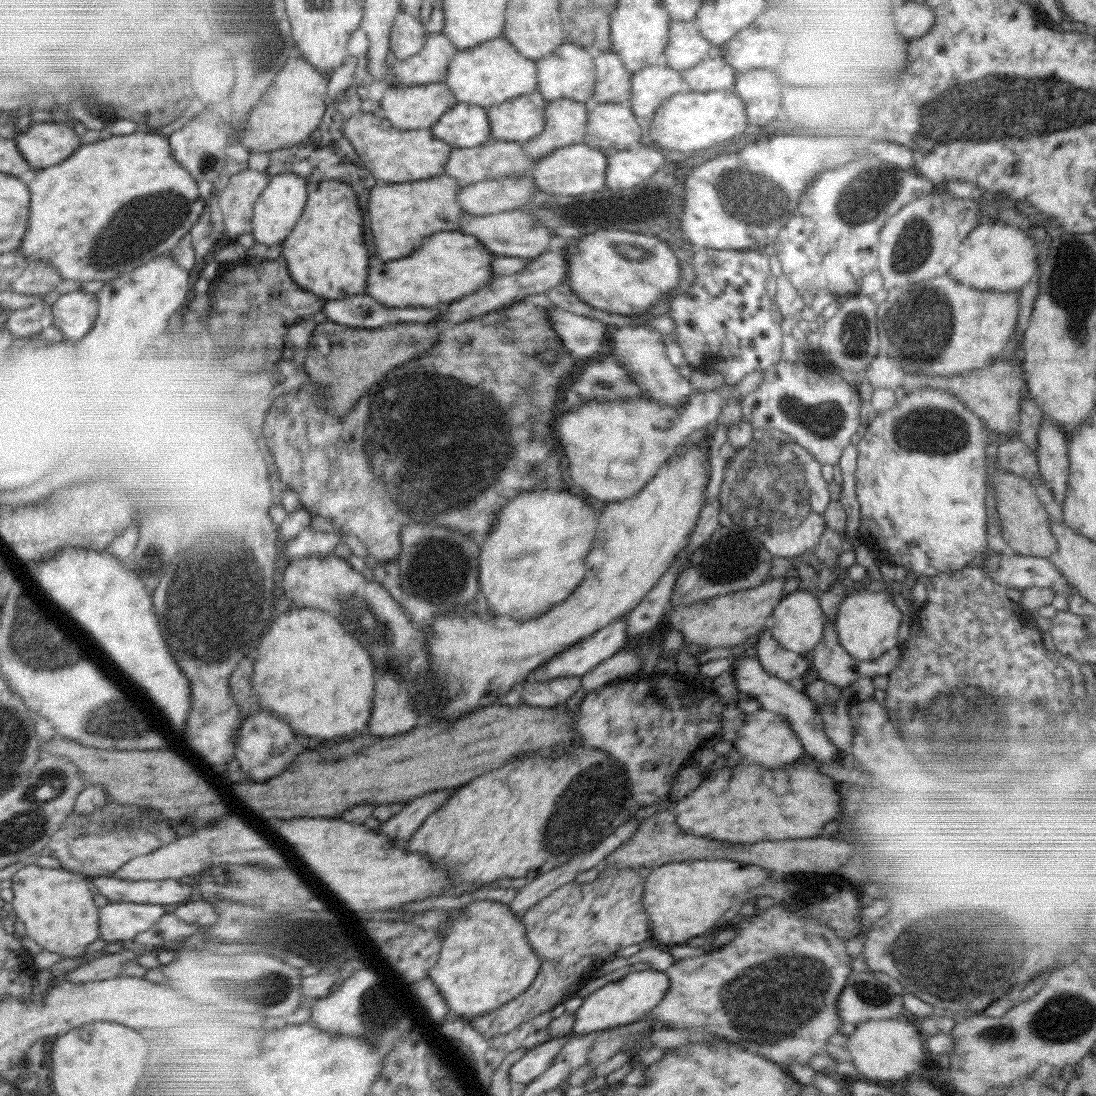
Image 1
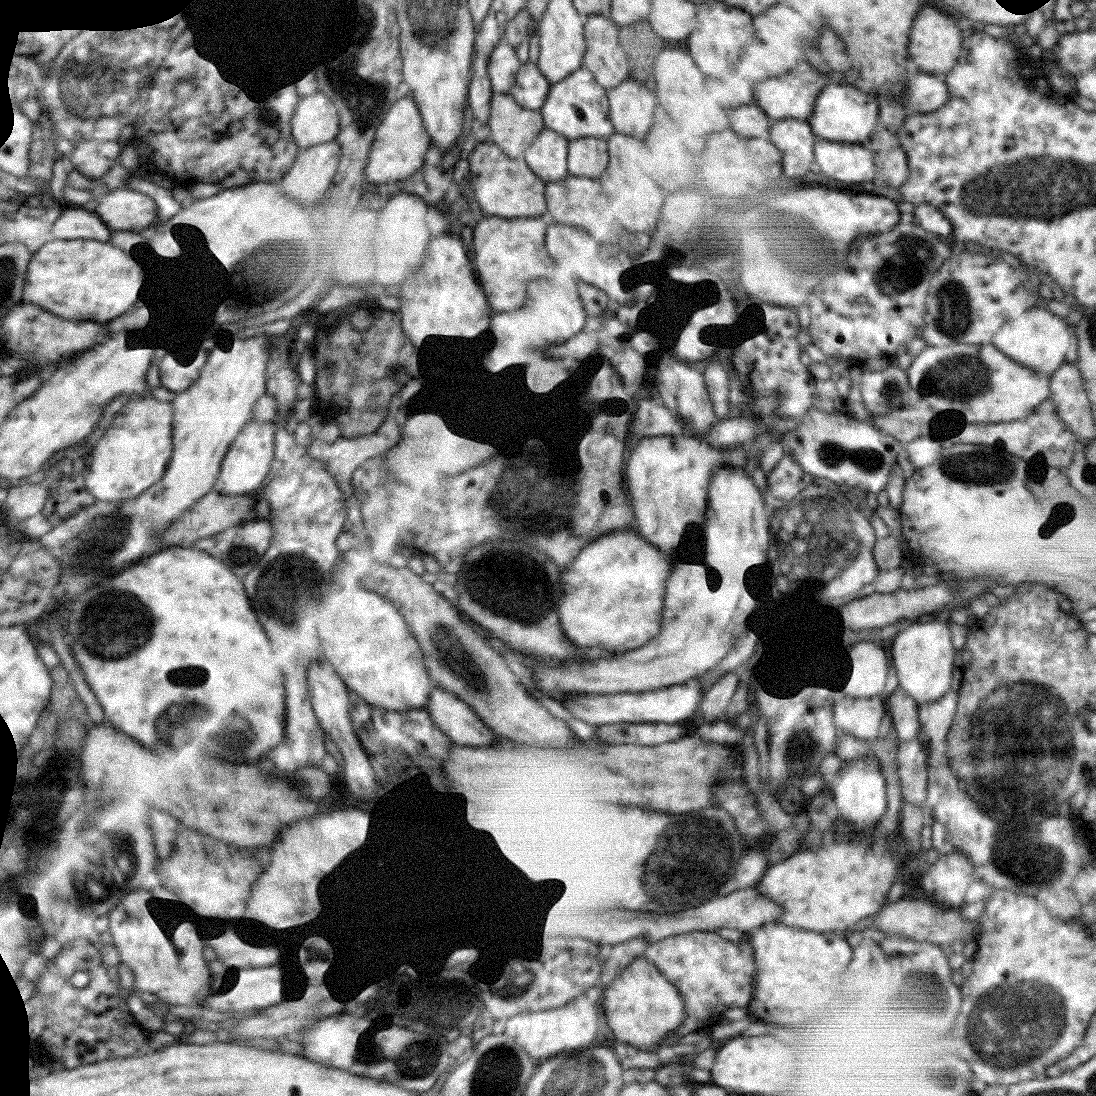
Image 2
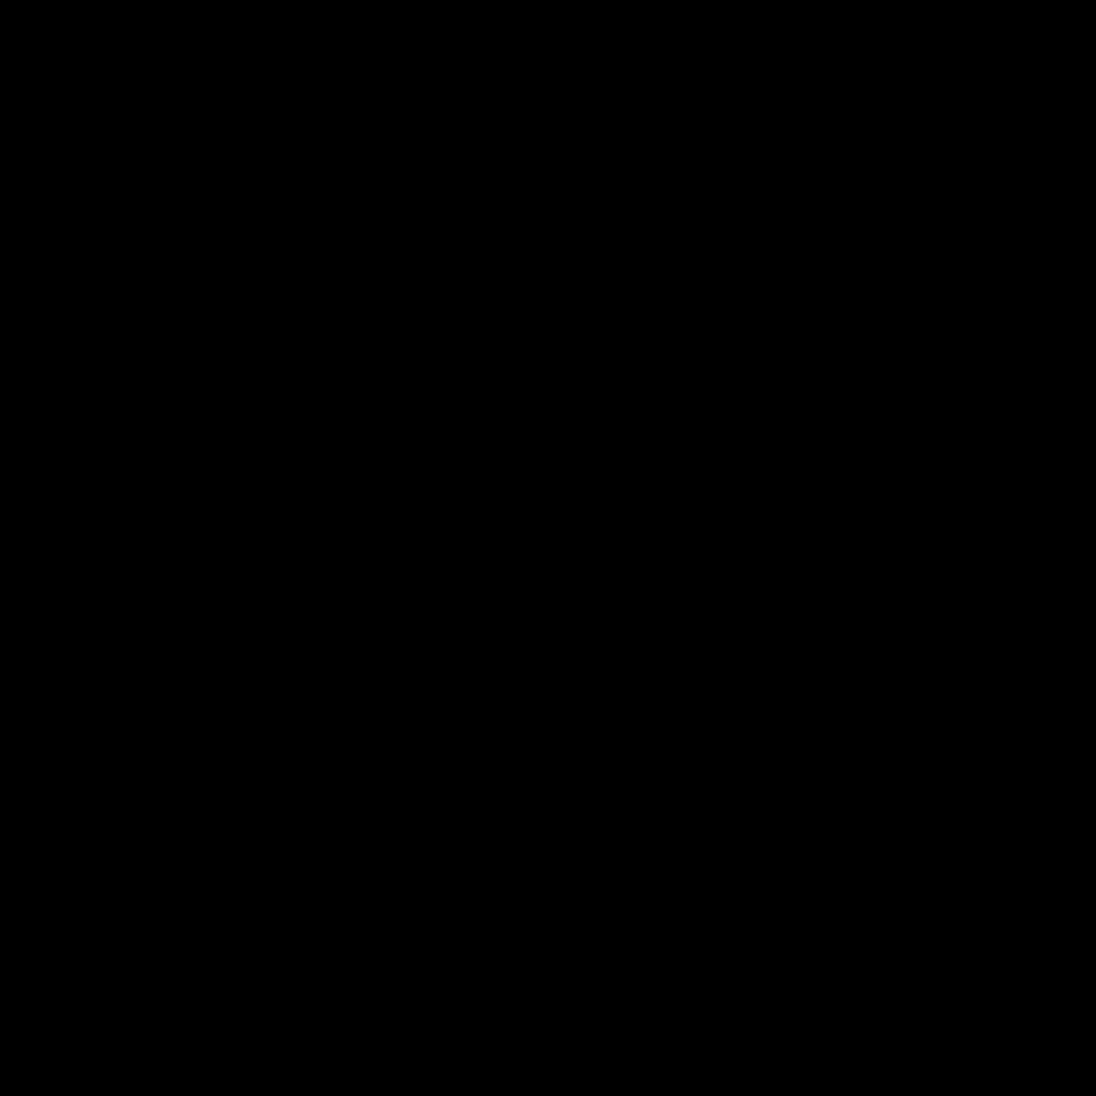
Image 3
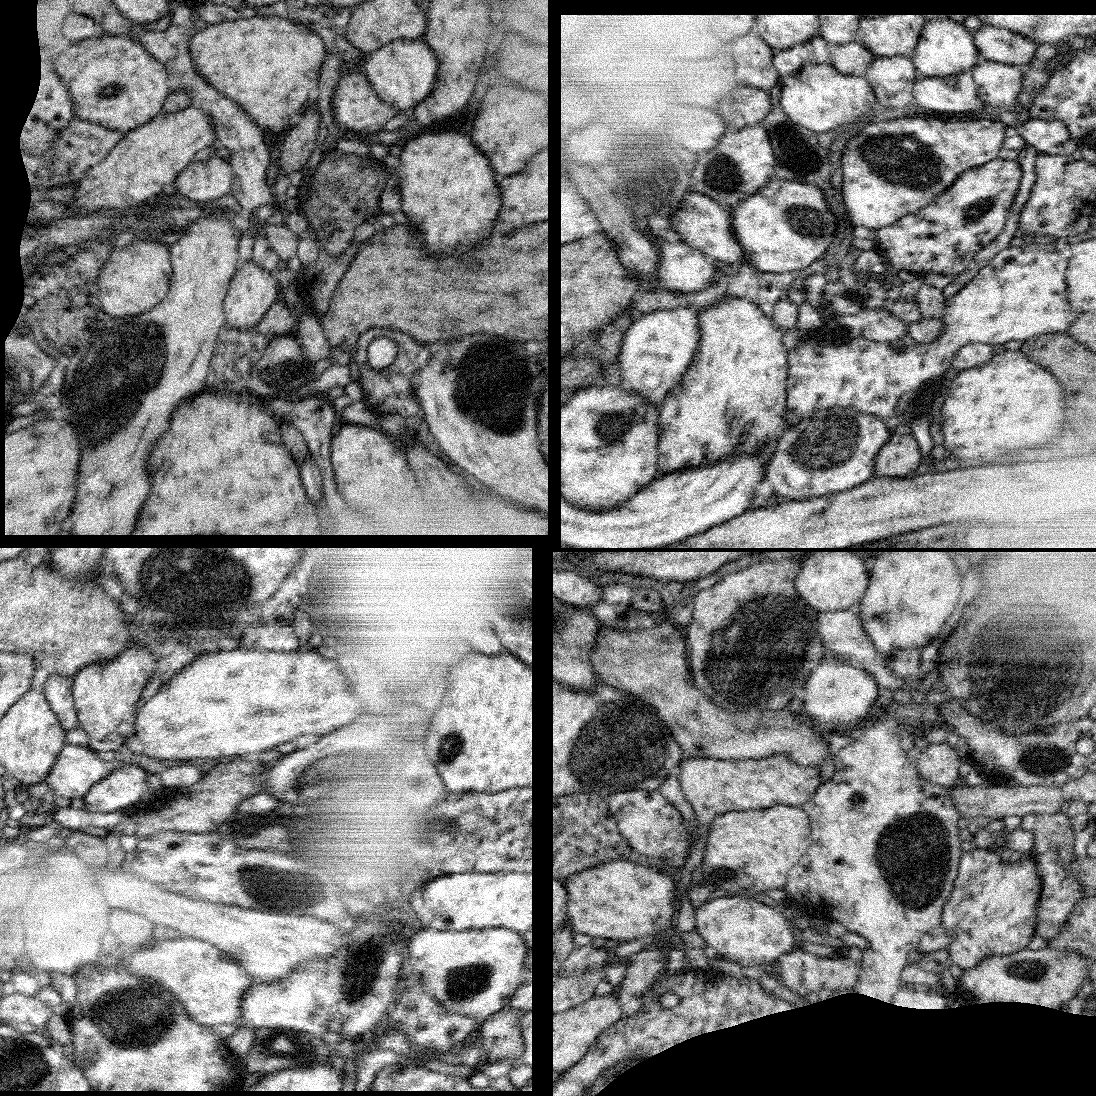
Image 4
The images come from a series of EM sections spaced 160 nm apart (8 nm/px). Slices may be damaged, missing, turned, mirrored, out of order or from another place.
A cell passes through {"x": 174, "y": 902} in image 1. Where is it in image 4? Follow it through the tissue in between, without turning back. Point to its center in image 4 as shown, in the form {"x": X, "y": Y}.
{"x": 77, "y": 769}

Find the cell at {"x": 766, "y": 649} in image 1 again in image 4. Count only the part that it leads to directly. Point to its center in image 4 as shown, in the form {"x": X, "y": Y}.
{"x": 840, "y": 631}

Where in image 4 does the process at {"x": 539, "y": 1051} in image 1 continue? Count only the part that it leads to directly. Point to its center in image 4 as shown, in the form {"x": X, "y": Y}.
{"x": 478, "y": 972}

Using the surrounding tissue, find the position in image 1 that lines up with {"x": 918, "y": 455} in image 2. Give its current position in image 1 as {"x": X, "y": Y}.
{"x": 869, "y": 413}

